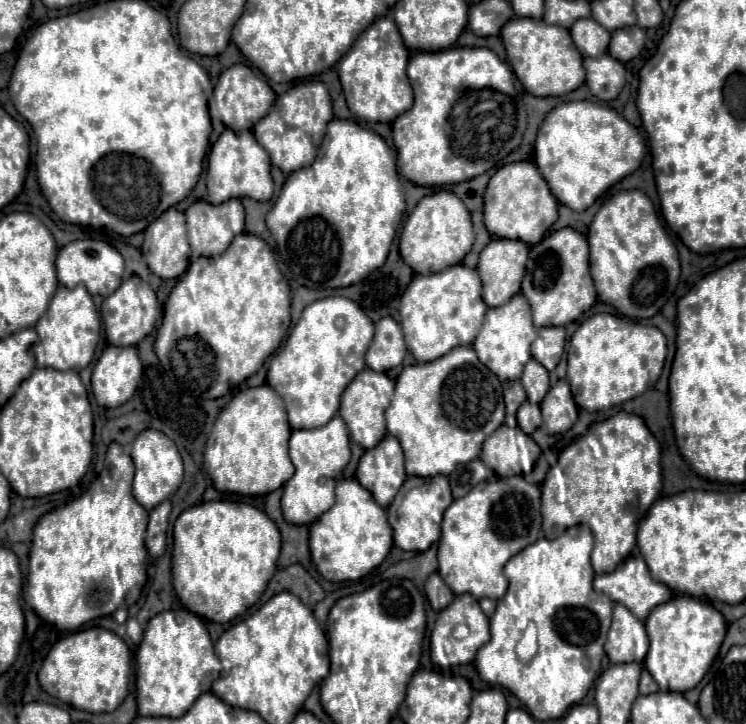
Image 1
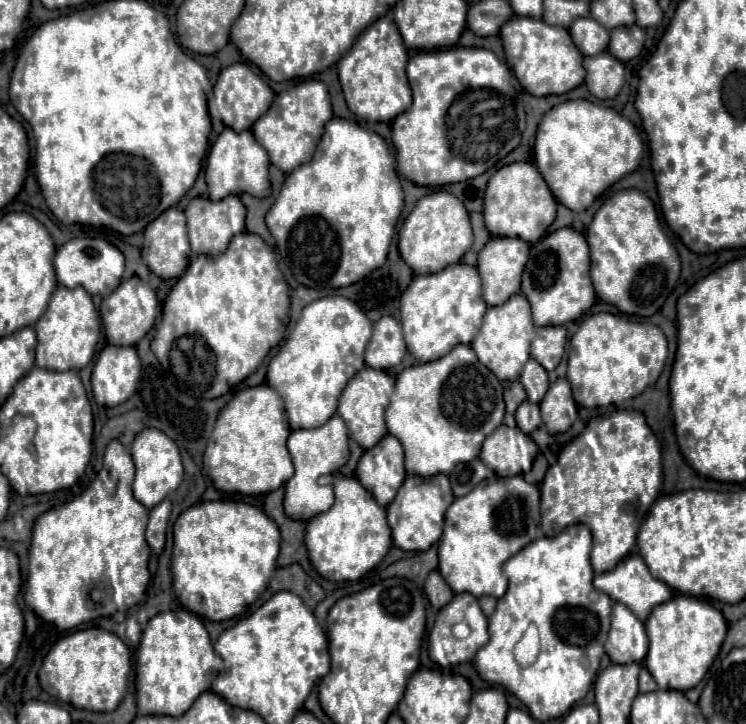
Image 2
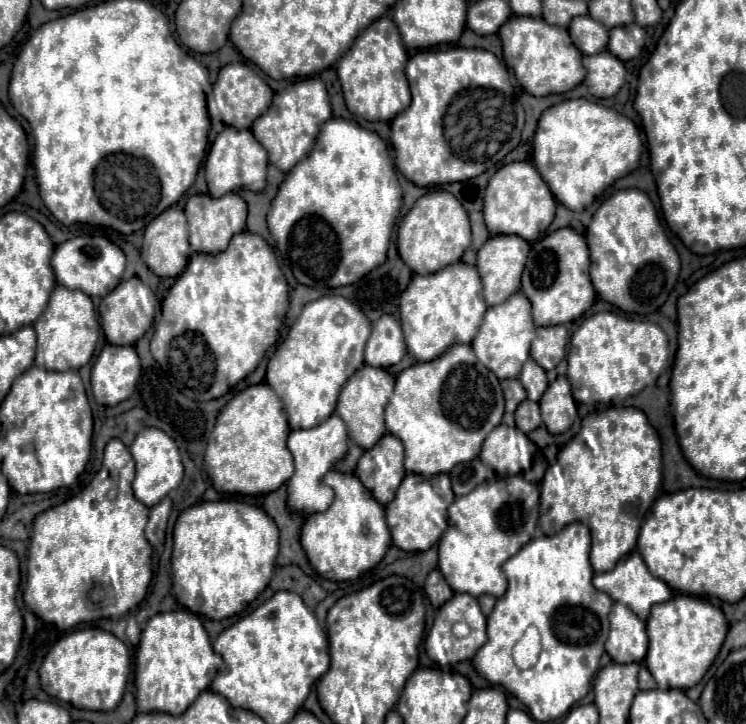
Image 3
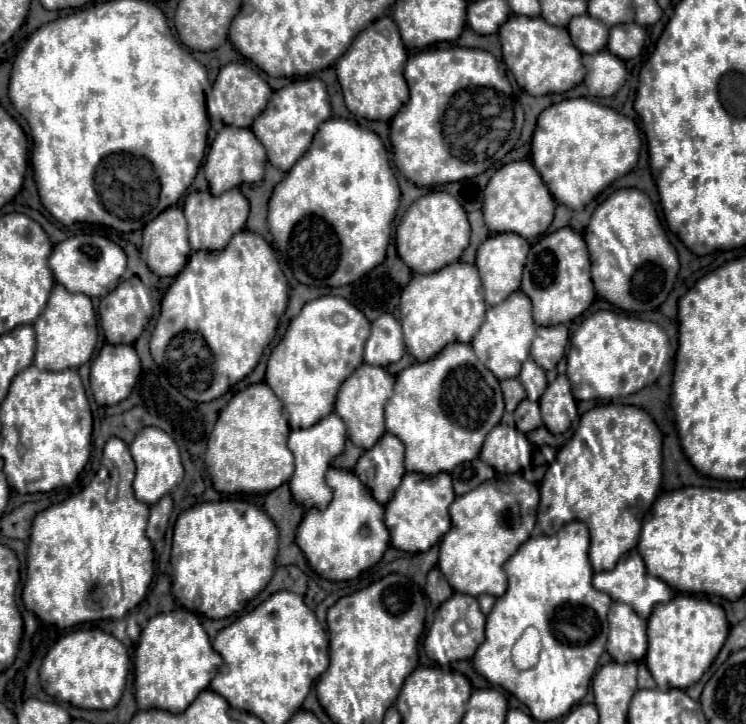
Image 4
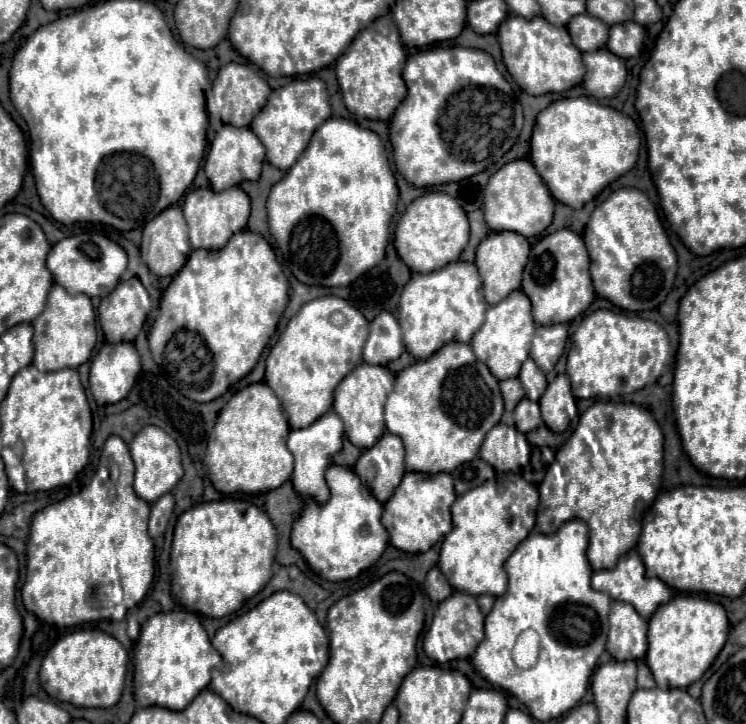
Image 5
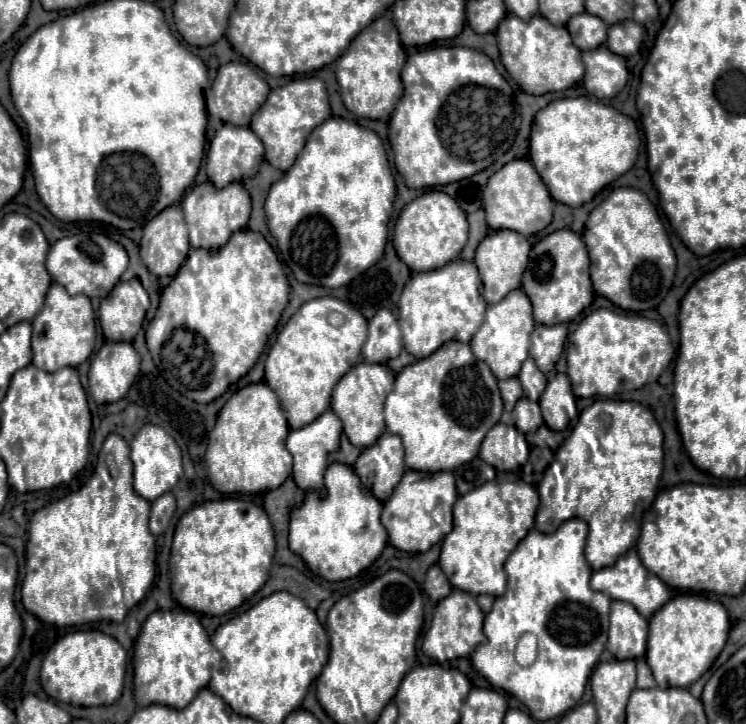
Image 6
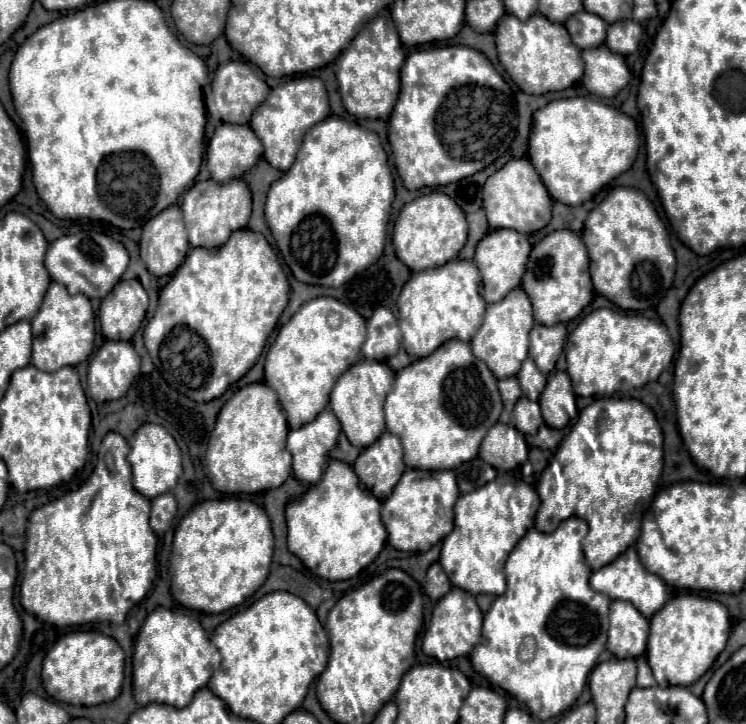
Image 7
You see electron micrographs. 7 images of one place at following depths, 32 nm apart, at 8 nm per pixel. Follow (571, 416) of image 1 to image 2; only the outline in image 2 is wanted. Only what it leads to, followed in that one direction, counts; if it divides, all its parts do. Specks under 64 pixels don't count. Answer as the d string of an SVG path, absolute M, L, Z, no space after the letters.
M558 378L540 402L542 420L550 434L566 432L578 418L577 407L570 392L570 382Z

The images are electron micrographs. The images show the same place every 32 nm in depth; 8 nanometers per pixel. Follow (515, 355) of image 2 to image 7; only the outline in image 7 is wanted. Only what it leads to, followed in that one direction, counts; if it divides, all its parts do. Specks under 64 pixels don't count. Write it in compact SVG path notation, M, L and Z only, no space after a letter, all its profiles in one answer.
M522 288L512 290L504 300L488 304L484 324L476 332L476 348L474 348L474 336L470 340L472 354L488 364L488 368L494 372L496 378L508 378L516 376L520 370L520 364L528 356L528 336L534 328L534 316L532 316L532 304Z

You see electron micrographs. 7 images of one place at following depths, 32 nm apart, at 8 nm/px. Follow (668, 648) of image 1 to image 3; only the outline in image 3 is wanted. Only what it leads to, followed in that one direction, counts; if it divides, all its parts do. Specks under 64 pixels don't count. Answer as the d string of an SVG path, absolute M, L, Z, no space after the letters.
M678 594L672 600L656 604L656 608L652 608L646 620L646 632L650 638L650 646L644 664L654 676L658 688L688 690L704 678L706 670L718 656L728 632L728 622L722 610L712 606L708 600Z

